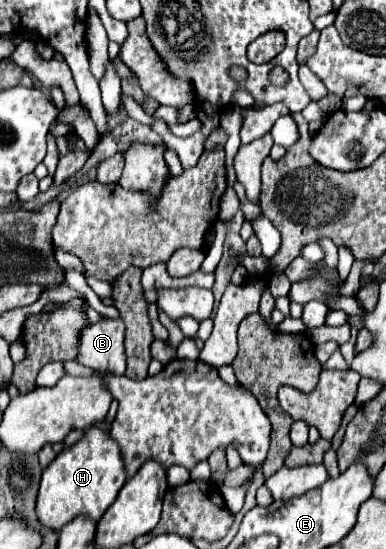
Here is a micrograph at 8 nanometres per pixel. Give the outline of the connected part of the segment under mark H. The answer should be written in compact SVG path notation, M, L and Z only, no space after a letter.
M90 425L80 441L76 441L72 447L64 447L64 451L54 459L54 463L50 463L42 471L36 503L38 519L52 531L60 531L76 515L88 515L98 521L102 513L114 503L124 483L126 471L118 443L110 439L108 431Z

